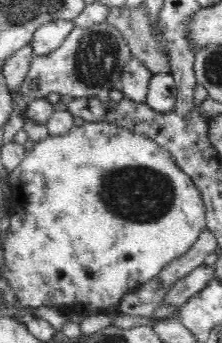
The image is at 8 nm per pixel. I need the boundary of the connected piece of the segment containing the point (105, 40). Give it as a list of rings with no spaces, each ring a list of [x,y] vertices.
[[[113,20],[93,23],[89,27],[75,25],[61,46],[45,57],[32,57],[32,61],[19,90],[23,96],[32,100],[47,97],[51,93],[60,94],[62,98],[96,98],[110,100],[110,91],[121,90],[121,75],[127,63],[132,59],[131,47],[124,38],[121,29],[115,27]]]

